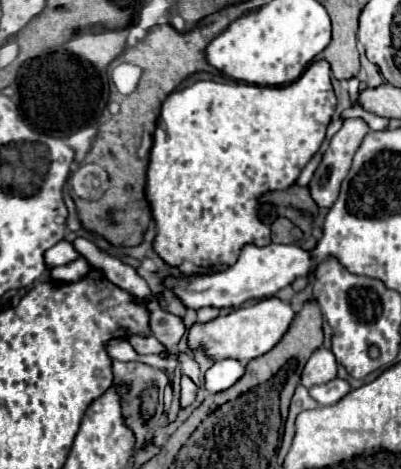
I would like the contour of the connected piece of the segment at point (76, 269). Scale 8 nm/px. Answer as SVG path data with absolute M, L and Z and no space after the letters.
M80 257L78 260L71 262L70 264L50 268L51 277L56 282L78 282L78 280L84 278L88 272L91 271L91 266L88 262Z

